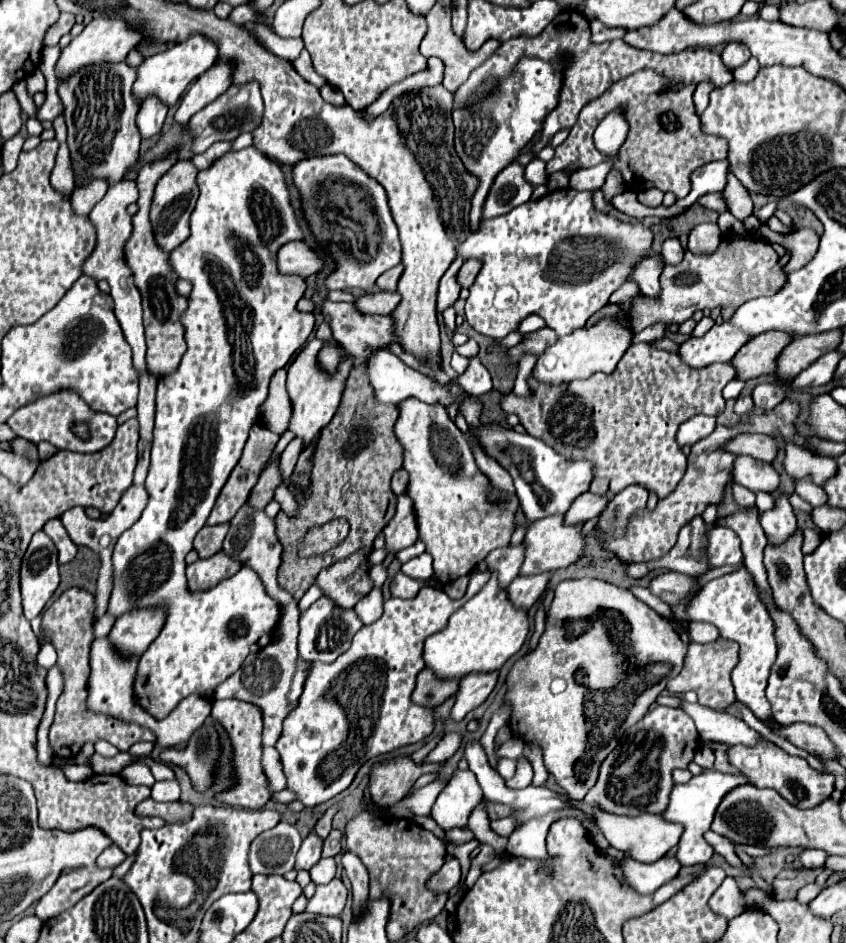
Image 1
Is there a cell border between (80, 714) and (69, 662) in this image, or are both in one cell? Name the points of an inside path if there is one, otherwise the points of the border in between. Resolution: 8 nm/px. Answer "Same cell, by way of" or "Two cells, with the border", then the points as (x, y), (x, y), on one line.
Same cell, by way of (72, 689)

